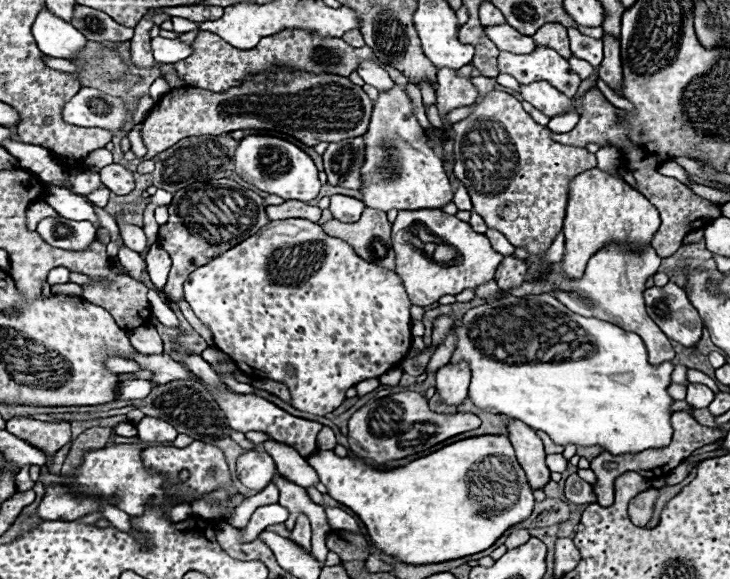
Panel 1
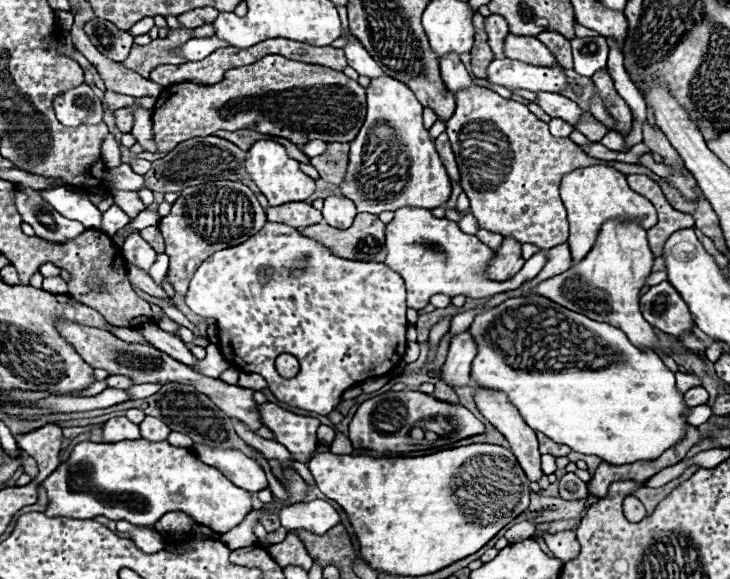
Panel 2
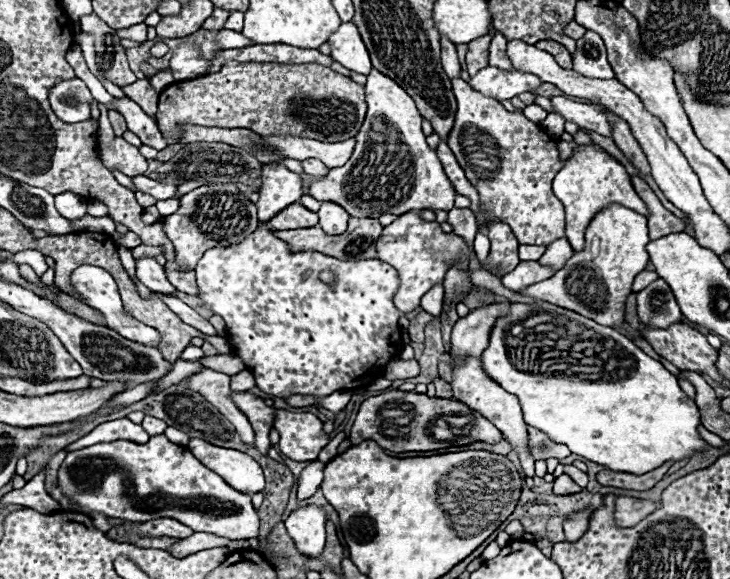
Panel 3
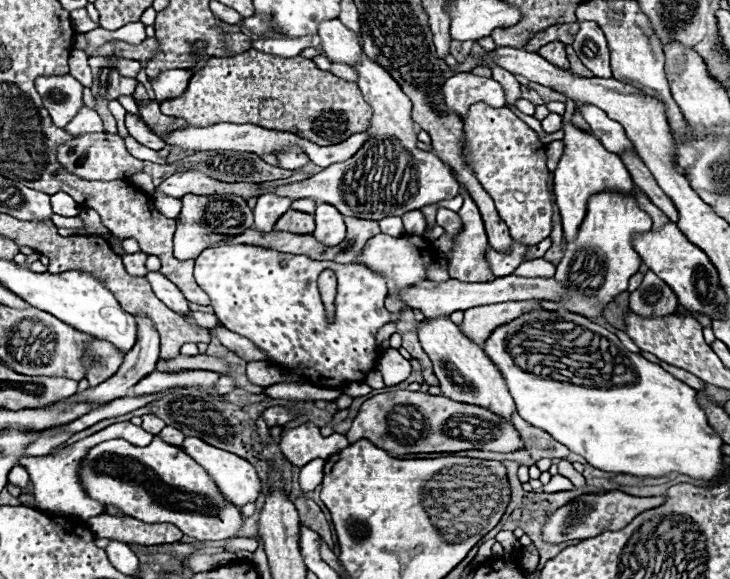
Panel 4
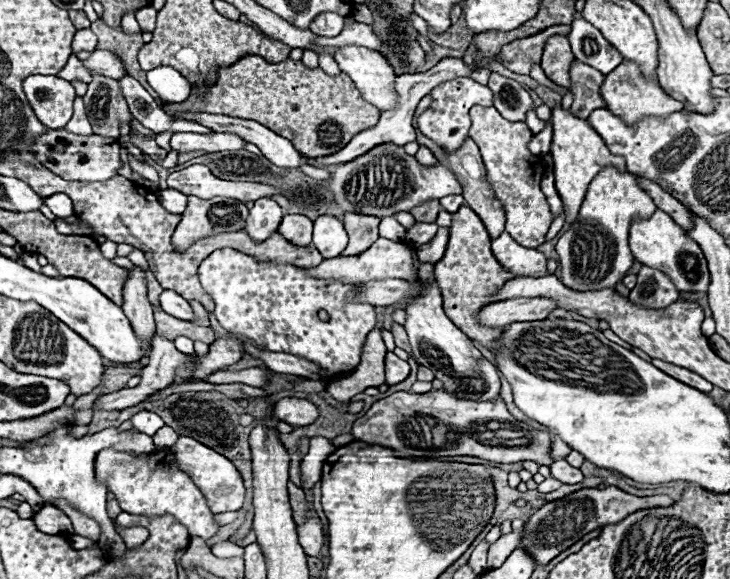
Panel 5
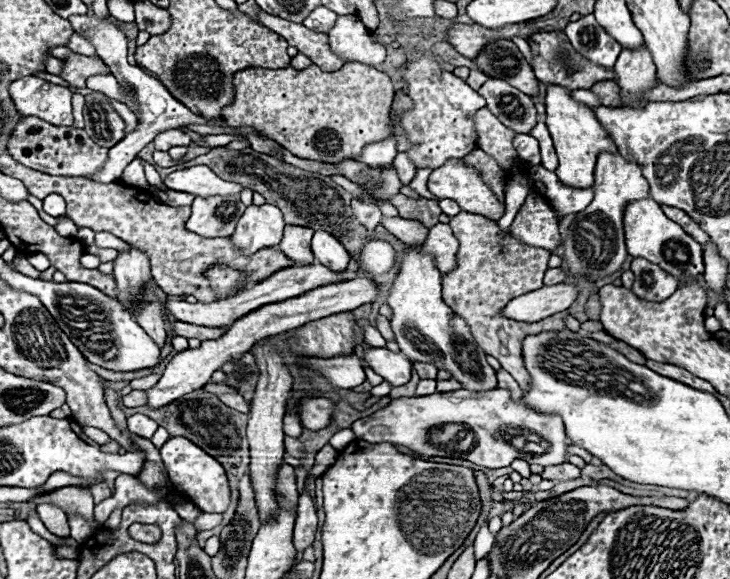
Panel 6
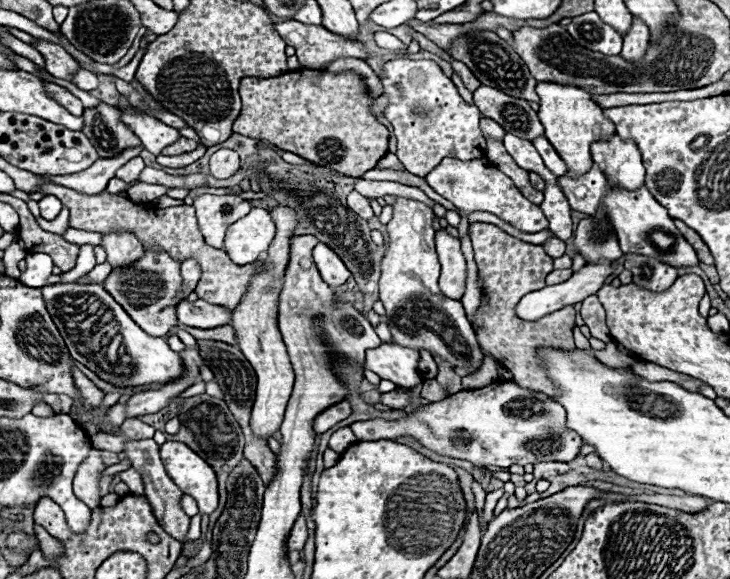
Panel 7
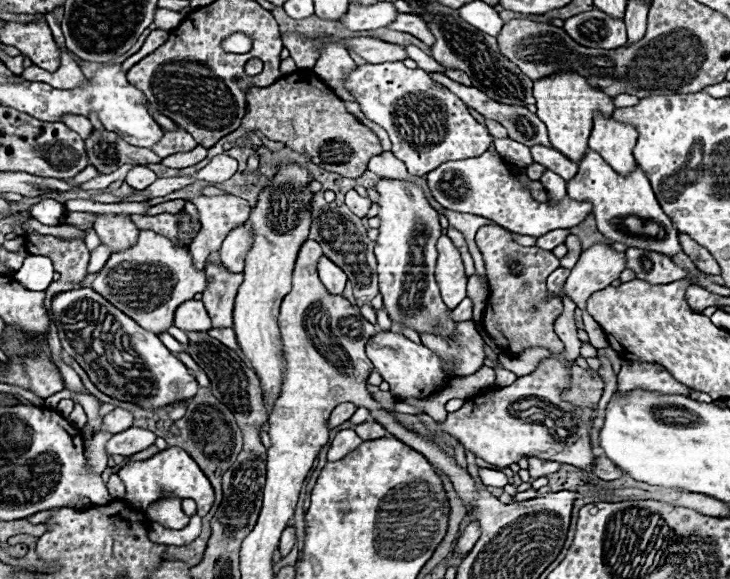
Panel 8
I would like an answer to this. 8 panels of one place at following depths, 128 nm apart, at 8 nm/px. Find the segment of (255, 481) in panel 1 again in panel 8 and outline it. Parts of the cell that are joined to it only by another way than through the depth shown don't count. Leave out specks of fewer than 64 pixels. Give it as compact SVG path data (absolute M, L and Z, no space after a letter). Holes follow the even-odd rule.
M168 448L158 452L156 456L148 458L148 460L136 460L126 464L120 472L118 472L126 494L124 494L124 502L138 512L144 512L144 504L148 506L150 502L156 502L160 498L166 496L176 496L176 498L192 498L198 506L198 514L204 516L214 502L214 490L208 482L208 478L204 476L204 472L196 466L196 462L180 448Z

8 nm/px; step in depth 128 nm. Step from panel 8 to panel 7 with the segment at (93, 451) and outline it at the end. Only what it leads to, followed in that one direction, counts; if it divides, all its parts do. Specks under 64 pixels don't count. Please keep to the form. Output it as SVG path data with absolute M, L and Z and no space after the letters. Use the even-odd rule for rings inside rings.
M114 404L110 410L108 410L108 422L110 426L118 428L122 422L124 422L124 404ZM88 456L74 476L74 494L90 508L100 506L100 474L104 468L102 456Z

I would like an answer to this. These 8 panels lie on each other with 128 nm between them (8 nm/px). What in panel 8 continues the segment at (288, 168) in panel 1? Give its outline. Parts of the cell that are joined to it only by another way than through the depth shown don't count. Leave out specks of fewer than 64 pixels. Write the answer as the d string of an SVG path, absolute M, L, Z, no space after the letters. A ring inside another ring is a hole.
M246 224L234 228L226 236L226 240L220 248L220 260L226 266L226 270L230 270L232 274L244 272L244 256L248 252L250 244L252 244L252 232L250 232L250 226L246 226Z

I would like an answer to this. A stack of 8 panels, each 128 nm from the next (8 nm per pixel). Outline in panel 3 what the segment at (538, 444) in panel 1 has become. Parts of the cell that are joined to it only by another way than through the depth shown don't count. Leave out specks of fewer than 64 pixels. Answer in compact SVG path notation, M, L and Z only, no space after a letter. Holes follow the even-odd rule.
M450 354L450 368L452 368L452 392L454 400L468 404L472 410L486 416L492 424L498 426L498 430L504 434L504 438L512 444L512 450L518 452L522 472L526 476L534 476L534 458L528 452L528 434L526 434L526 422L522 418L522 410L518 404L518 398L502 390L484 370L480 358L454 358Z

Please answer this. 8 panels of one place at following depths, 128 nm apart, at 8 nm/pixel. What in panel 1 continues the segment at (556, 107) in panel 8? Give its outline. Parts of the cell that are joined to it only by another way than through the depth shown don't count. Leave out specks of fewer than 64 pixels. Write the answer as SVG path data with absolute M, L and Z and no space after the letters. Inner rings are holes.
M592 168L578 176L568 186L568 206L566 206L566 254L562 262L562 274L568 278L582 278L586 262L608 242L630 244L634 248L650 244L654 232L660 226L658 210L622 178Z

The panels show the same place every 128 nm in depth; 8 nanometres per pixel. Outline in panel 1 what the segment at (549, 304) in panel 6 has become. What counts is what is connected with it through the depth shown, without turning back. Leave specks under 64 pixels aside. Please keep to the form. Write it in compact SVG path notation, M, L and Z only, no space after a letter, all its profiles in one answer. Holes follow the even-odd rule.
M466 362L458 364L444 364L436 372L436 390L440 392L442 400L446 404L462 404L462 400L468 396L468 382L470 382L470 368Z

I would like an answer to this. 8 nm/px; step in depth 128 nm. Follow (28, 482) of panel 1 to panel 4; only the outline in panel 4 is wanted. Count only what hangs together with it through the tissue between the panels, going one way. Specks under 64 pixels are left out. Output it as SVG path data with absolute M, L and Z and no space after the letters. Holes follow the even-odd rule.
M158 436L144 448L132 446L120 438L94 446L82 460L80 480L90 498L100 500L102 504L112 504L126 516L146 524L176 524L186 536L200 542L232 538L242 524L240 508L228 504L224 496L218 494L218 488L206 470L178 446L170 446Z

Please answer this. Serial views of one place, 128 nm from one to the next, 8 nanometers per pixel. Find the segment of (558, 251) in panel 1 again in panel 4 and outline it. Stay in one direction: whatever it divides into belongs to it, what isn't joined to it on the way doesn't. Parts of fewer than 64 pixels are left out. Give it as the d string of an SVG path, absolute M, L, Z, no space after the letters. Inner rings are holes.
M378 234L374 238L370 238L370 242L366 242L362 254L354 260L358 264L370 266L370 270L382 274L386 278L388 284L388 297L386 297L384 305L389 312L400 312L406 308L406 304L402 304L396 295L400 288L406 286L414 286L420 280L426 280L426 264L430 264L434 258L434 250L432 244L420 236L414 234L402 234L398 238L394 236L386 236L386 234ZM536 258L536 260L522 262L514 274L524 276L524 278L550 278L554 276L554 272L556 272L554 264L546 262L544 258Z

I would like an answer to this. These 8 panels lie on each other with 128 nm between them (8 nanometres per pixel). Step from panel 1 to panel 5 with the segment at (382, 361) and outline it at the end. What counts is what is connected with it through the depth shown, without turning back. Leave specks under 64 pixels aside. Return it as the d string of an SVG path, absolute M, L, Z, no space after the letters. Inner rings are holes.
M224 248L202 260L198 276L216 302L214 316L228 332L242 334L270 352L308 358L330 376L358 366L366 334L376 326L374 306L348 302L354 296L354 284L314 280L298 266L272 266ZM318 310L328 312L328 322L318 318Z

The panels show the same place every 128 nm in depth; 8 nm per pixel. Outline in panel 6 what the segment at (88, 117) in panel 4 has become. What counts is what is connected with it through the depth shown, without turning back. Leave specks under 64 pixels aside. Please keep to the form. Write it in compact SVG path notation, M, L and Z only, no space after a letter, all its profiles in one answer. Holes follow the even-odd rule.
M74 93L72 96L72 111L74 117L74 127L84 129L84 106L86 104L85 96Z

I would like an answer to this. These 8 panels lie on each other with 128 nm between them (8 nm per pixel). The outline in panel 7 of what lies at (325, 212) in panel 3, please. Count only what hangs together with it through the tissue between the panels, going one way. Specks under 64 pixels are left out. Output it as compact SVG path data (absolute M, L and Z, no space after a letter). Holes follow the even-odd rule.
M318 242L314 248L314 262L320 270L320 276L330 286L340 286L350 278L350 272L346 270L344 262L322 242Z

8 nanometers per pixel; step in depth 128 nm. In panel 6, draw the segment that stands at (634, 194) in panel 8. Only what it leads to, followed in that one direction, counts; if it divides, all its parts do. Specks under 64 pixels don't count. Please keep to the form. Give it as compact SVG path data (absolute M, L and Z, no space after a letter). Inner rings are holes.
M534 166L530 168L530 174L536 182L544 182L546 184L546 198L554 204L554 208L566 216L566 214L578 214L582 210L586 210L586 206L590 206L590 202L594 200L594 186L584 188L584 190L574 190L570 186L562 186L562 182L558 182L558 176L542 166ZM652 198L634 200L626 204L624 214L624 232L626 232L626 250L634 258L646 258L652 264L658 264L662 270L670 272L678 280L696 280L704 274L704 260L702 248L694 238L690 238L676 222L664 216L658 202Z

